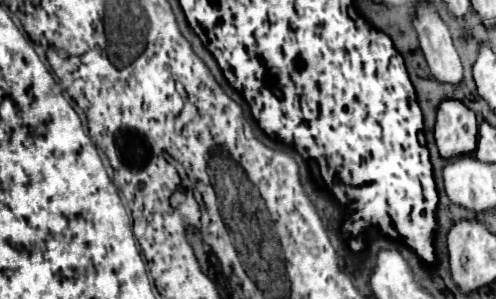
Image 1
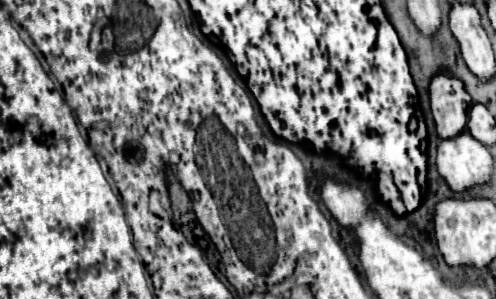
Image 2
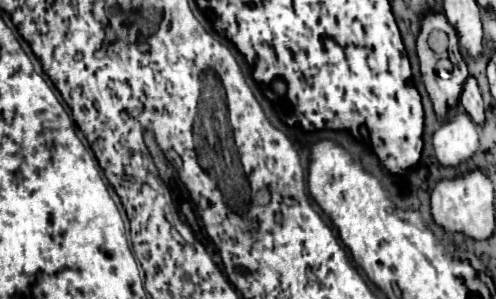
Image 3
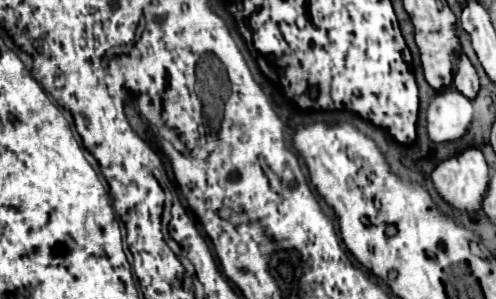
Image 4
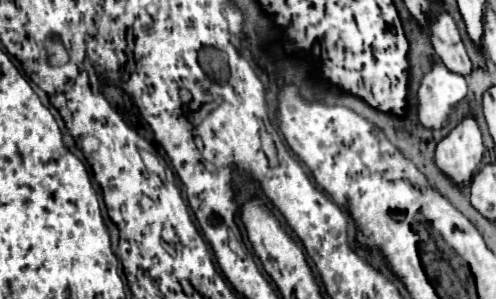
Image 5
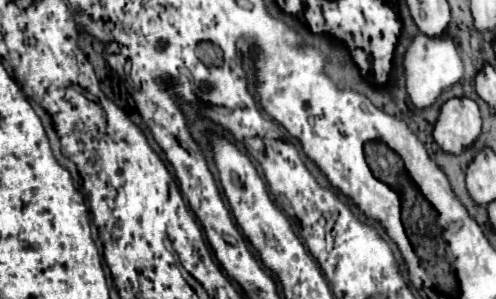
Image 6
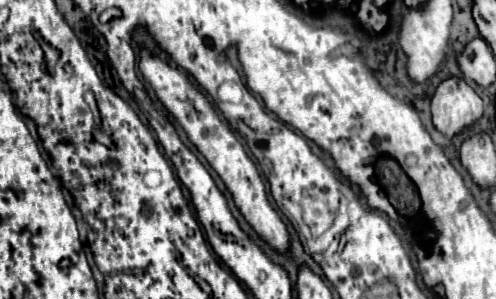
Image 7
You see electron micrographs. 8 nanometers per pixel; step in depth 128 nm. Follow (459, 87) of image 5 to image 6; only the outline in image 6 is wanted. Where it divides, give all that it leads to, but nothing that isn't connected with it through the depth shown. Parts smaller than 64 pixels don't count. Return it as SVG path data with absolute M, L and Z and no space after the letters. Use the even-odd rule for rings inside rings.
M424 34L416 36L414 42L410 44L404 58L404 68L406 68L408 96L418 110L430 108L446 88L458 84L464 76L464 66L458 48L452 44L452 40L432 40Z

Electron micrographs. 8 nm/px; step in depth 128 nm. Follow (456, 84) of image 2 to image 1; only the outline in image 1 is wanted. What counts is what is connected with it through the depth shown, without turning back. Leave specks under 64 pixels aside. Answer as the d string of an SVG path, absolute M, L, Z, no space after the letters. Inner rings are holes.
M446 100L440 104L436 144L444 160L474 154L478 144L478 122L474 112L458 100Z

